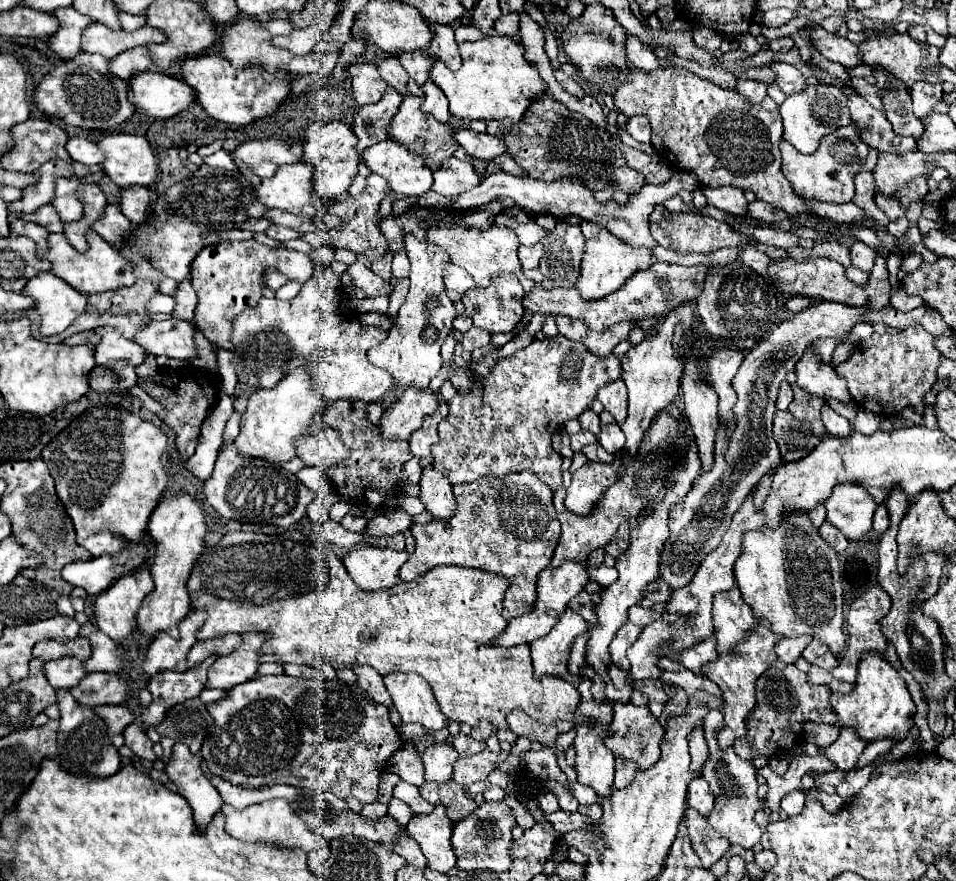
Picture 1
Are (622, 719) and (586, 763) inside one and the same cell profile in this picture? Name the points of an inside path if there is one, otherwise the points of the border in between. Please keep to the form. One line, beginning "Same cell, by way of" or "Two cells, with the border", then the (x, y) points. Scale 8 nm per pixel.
Two cells, with the border (612, 703), (613, 720), (610, 726), (611, 736), (605, 740), (605, 743), (616, 758)

